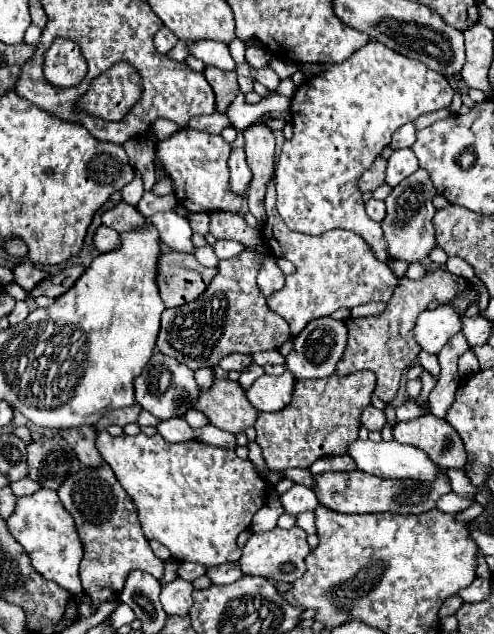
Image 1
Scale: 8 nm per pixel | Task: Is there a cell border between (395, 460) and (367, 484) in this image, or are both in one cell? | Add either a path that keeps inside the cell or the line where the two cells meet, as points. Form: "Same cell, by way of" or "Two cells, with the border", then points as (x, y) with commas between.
Two cells, with the border (357, 469), (386, 480), (416, 479), (432, 482), (440, 470)

